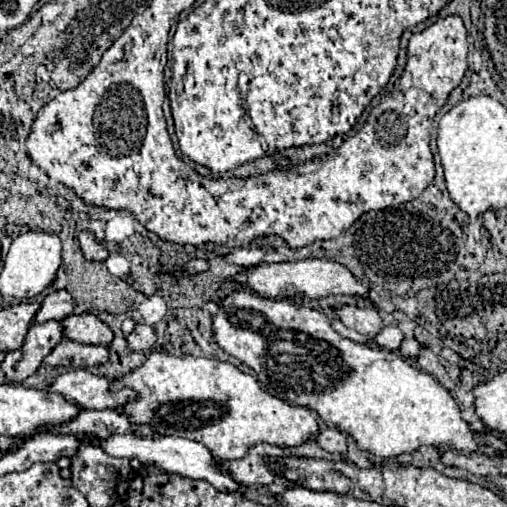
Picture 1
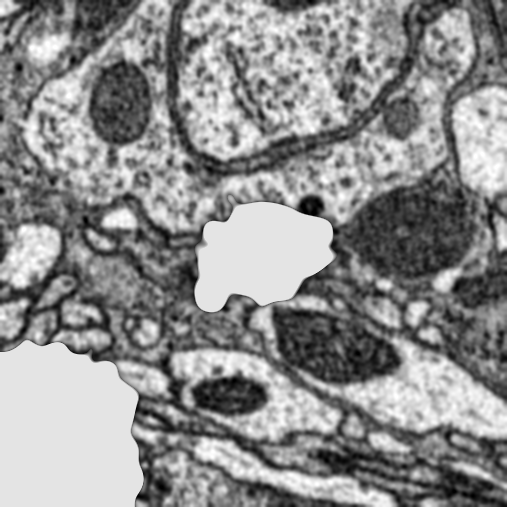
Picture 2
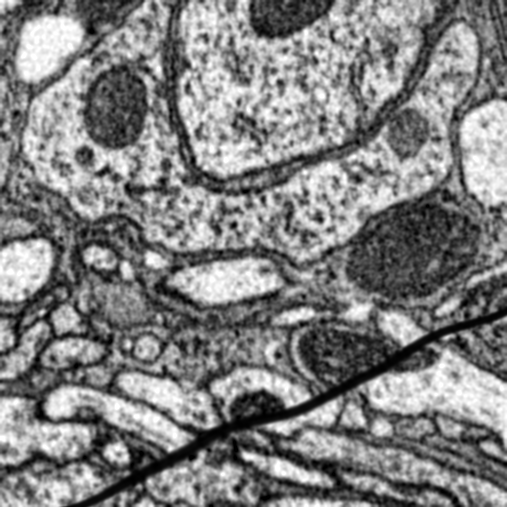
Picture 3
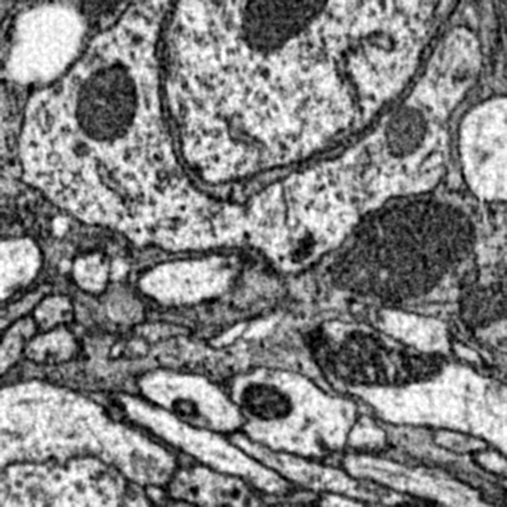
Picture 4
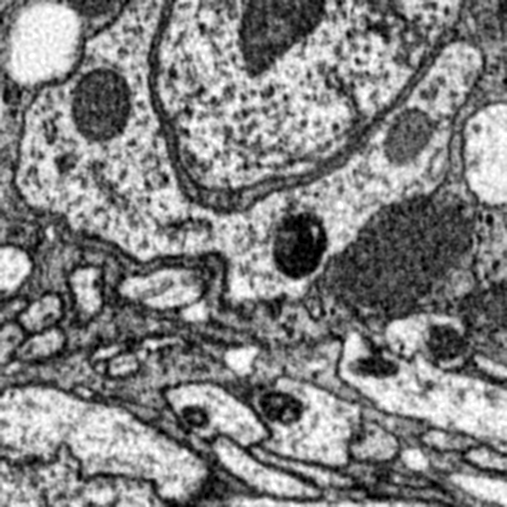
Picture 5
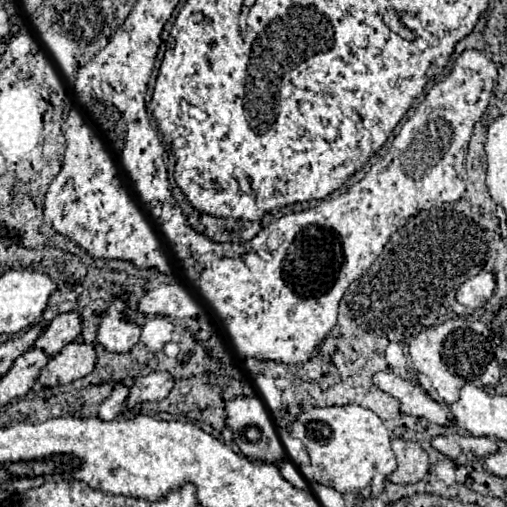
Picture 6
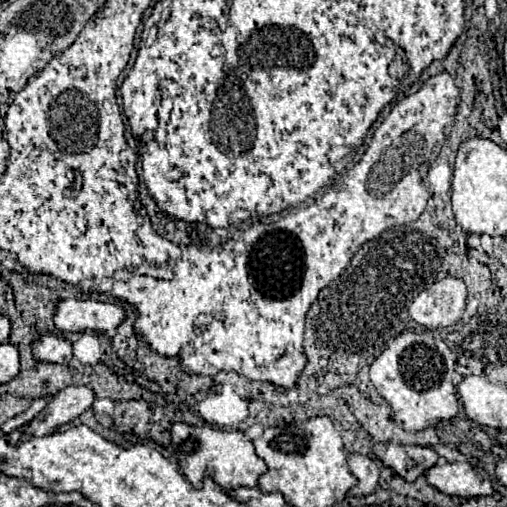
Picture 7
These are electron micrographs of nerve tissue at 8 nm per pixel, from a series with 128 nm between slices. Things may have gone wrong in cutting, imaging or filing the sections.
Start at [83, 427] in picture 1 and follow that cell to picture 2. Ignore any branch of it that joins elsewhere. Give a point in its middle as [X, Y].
[172, 413]

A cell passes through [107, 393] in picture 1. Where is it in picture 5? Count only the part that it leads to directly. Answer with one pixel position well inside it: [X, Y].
[205, 408]

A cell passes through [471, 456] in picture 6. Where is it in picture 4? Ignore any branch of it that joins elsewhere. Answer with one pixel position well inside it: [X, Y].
[456, 442]

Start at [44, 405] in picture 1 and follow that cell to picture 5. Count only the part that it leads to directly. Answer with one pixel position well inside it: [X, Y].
[268, 480]

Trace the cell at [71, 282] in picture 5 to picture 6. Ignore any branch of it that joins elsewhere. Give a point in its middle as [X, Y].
[119, 336]

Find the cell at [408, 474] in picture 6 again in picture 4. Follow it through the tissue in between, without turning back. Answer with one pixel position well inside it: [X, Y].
[366, 436]

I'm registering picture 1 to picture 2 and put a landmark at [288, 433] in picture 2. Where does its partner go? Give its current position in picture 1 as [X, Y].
[276, 451]

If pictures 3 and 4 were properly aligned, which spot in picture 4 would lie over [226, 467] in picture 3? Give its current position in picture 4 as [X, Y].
[234, 481]

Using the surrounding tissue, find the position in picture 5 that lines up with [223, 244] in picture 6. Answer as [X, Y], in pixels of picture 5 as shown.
[214, 222]

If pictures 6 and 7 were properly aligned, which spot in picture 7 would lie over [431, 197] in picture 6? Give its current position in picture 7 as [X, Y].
[393, 209]

